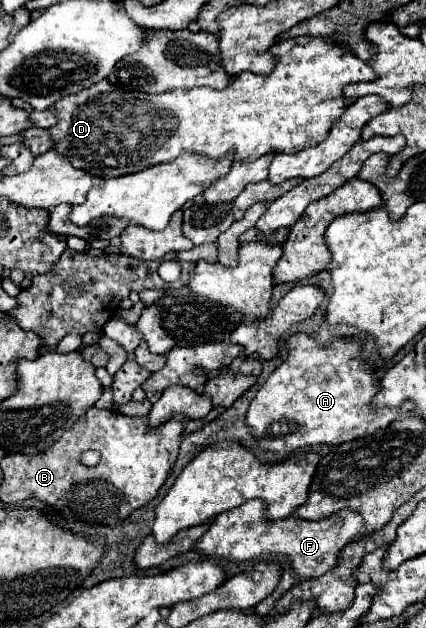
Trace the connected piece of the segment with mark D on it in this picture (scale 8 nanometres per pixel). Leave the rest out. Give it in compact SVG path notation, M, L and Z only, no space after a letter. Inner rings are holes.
M289 38L273 46L271 52L279 58L279 64L269 76L243 72L225 90L203 86L189 90L171 90L165 94L143 94L129 88L119 90L115 84L103 80L81 90L79 94L69 94L51 106L51 110L59 118L59 122L49 128L53 140L57 142L55 150L59 154L65 154L75 168L87 170L89 174L101 178L117 178L161 162L171 162L181 154L181 150L201 152L209 158L221 158L229 150L233 150L235 160L241 162L251 162L271 150L293 154L303 150L305 146L315 146L319 144L319 140L325 140L333 122L341 118L347 106L355 102L355 98L343 96L345 86L377 78L367 62L355 58L355 54L347 50L347 46L341 46L333 38Z

